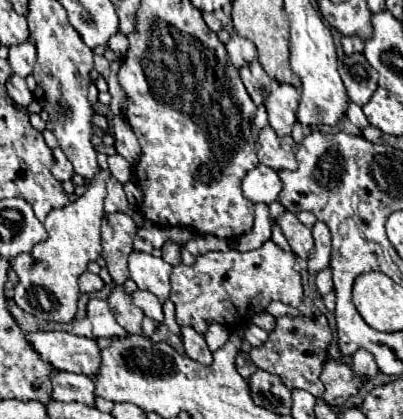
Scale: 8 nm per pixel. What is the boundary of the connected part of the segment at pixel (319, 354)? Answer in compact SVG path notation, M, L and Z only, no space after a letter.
M285 315L285 317L277 317L275 329L269 333L269 339L261 347L253 347L249 351L249 357L259 369L279 375L289 389L293 387L305 389L317 399L323 399L323 383L319 375L327 361L327 349L331 345L331 339L333 339L333 331L325 315L315 315L315 317Z

